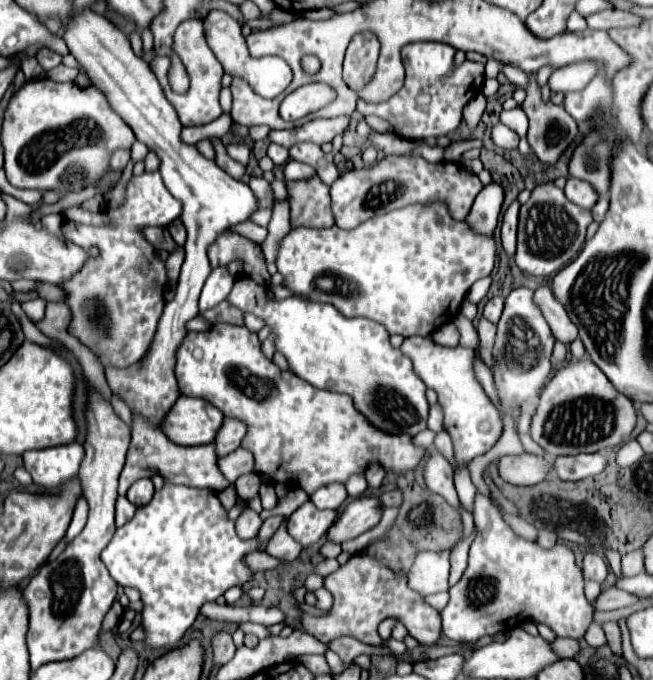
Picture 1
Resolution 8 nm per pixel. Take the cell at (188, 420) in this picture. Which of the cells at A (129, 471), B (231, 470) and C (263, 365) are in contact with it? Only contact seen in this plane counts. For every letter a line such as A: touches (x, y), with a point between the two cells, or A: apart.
A: touches (181, 444)
B: apart
C: touches (208, 402)

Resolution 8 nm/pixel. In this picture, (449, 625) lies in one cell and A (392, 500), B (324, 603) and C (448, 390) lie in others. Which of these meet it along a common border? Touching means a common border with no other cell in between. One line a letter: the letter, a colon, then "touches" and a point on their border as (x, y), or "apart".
A: apart
B: apart
C: touches (473, 501)

